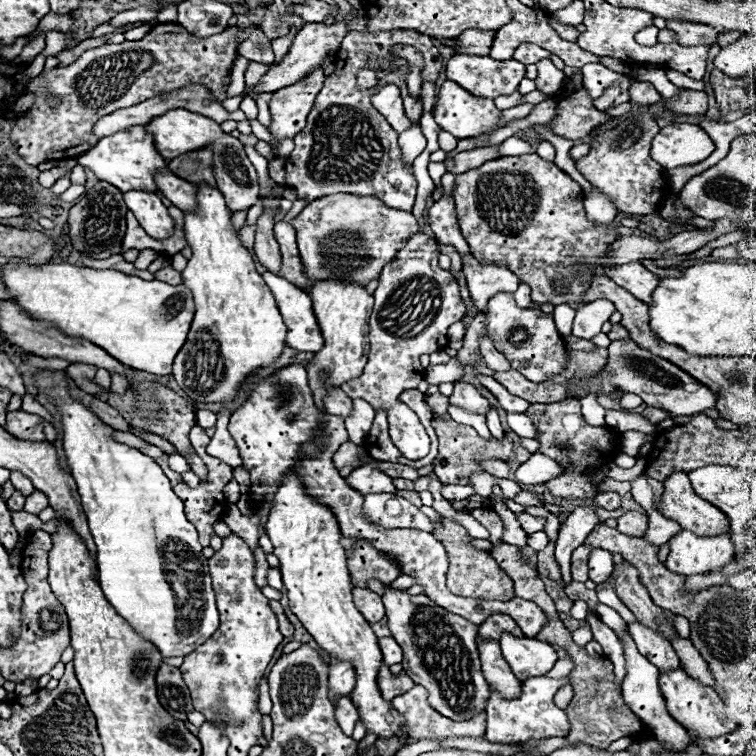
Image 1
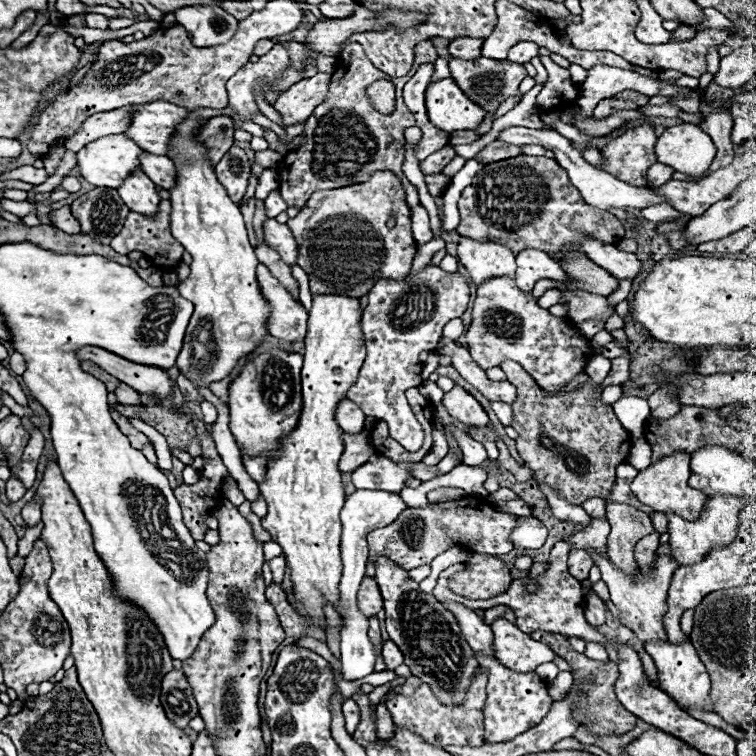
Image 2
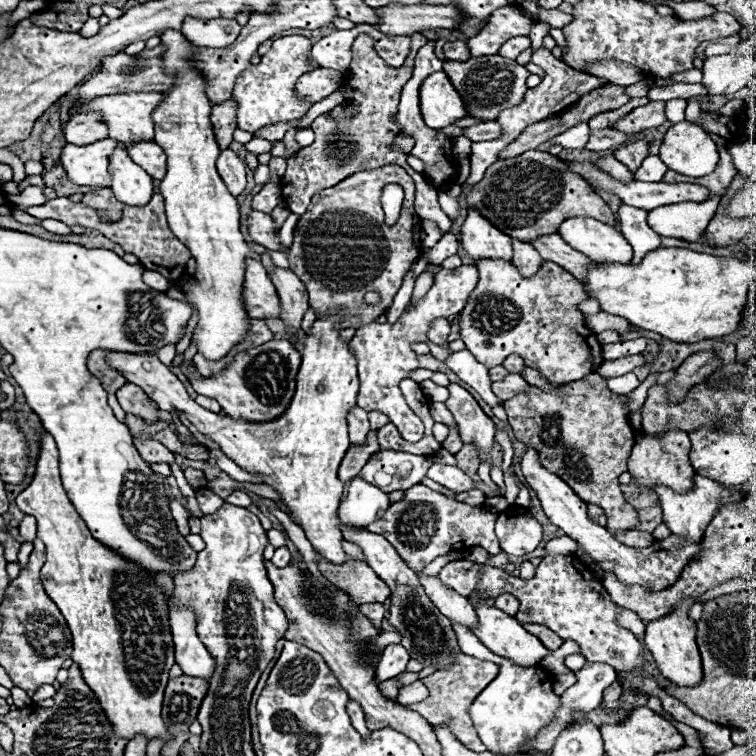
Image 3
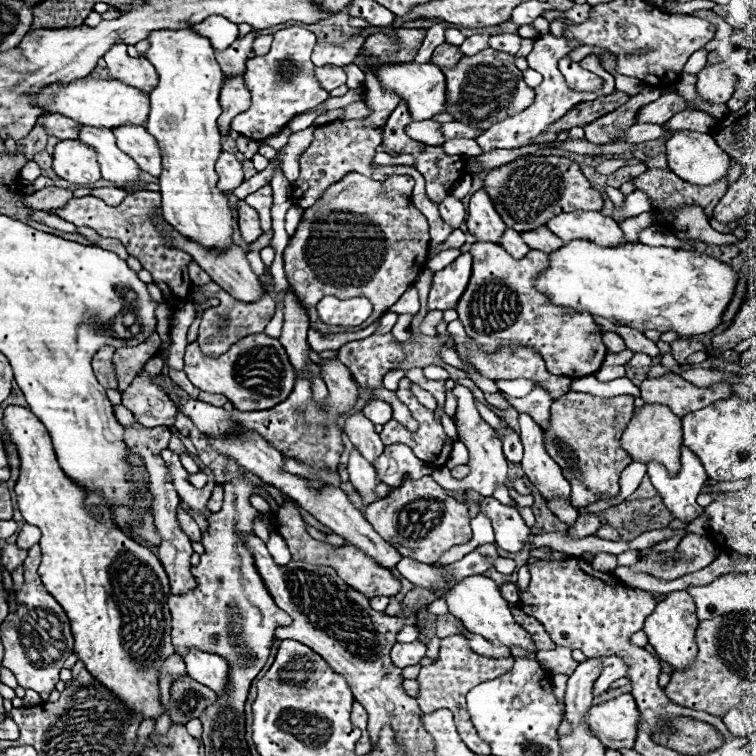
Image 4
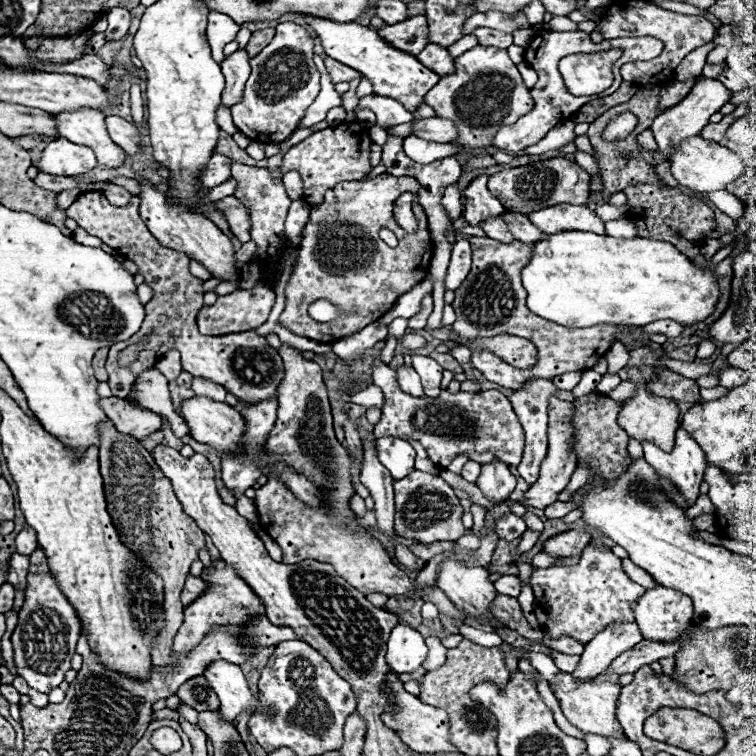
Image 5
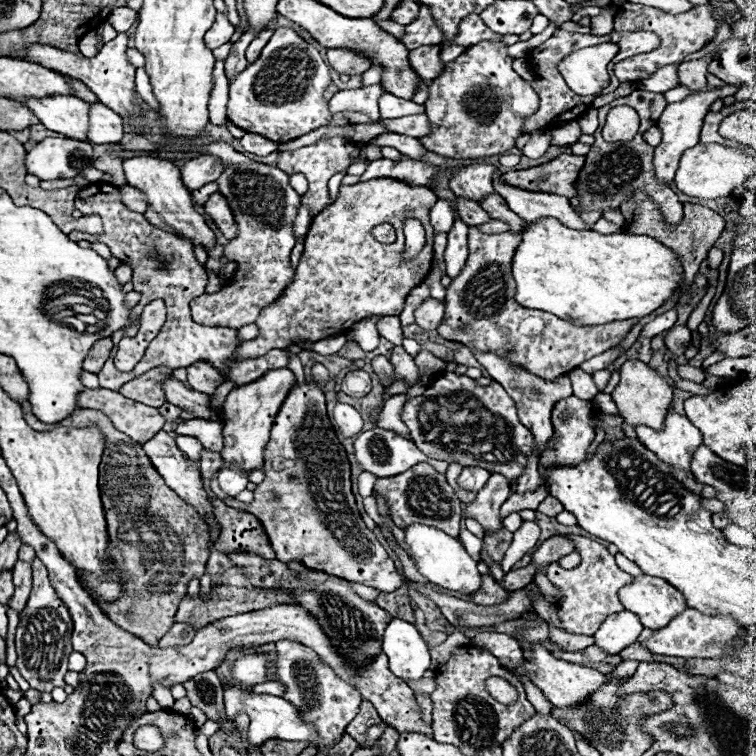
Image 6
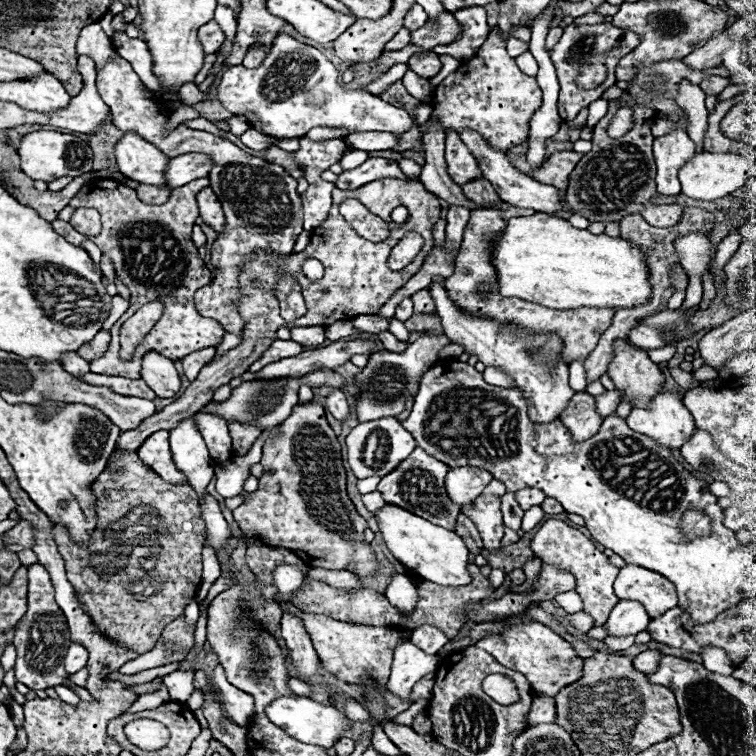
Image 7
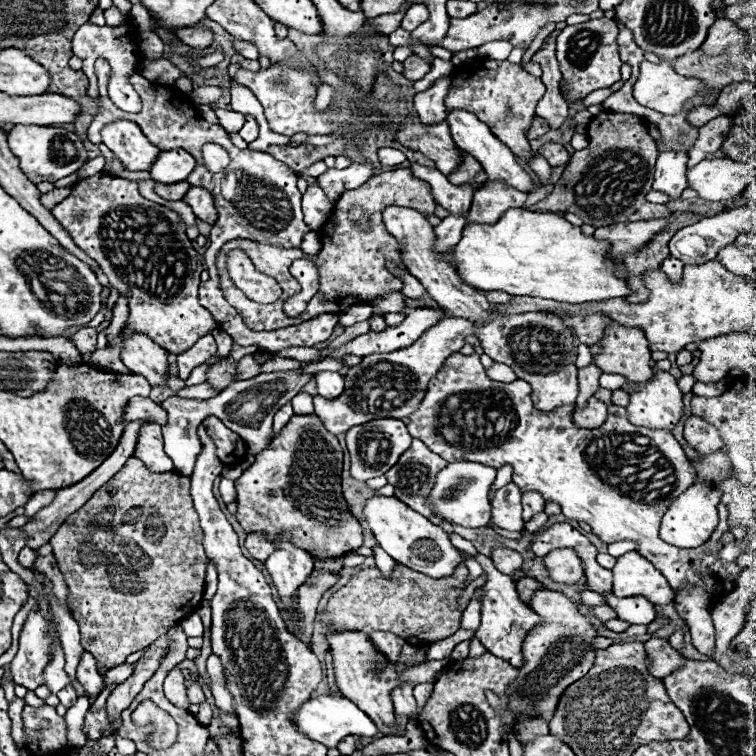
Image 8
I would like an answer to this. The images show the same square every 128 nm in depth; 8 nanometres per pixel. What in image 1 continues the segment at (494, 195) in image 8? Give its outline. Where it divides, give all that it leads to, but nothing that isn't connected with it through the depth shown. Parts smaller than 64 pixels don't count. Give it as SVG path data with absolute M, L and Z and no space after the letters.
M496 294L488 302L486 312L486 324L488 324L488 336L492 338L498 352L502 352L510 366L524 374L528 380L544 382L552 374L558 374L568 364L566 358L566 346L556 330L556 324L552 320L552 314L544 314L538 308L518 308L512 294Z

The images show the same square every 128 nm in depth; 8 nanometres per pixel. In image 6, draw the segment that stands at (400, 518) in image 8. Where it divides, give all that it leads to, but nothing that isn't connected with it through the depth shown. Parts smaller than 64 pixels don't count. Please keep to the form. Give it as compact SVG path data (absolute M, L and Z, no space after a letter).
M412 524L406 530L406 544L410 546L410 552L416 558L416 566L420 570L420 574L424 574L428 582L432 582L436 586L442 586L446 590L464 594L464 596L478 592L478 588L482 586L480 572L478 572L478 562L472 560L466 554L466 550L462 548L458 538L452 538L452 536L432 528L432 526Z

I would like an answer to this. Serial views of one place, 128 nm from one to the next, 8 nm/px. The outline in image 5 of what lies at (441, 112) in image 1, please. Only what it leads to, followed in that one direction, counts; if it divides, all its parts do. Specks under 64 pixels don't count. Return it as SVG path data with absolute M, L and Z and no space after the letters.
M304 16L306 22L310 22L310 26L316 30L318 38L322 40L324 52L358 70L364 78L368 78L372 82L374 94L378 96L388 96L398 100L406 110L416 112L418 106L424 104L424 96L426 92L438 84L438 74L430 72L430 68L426 68L422 62L418 62L416 56L410 56L406 52L400 52L396 48L390 48L378 34L376 30L368 30L366 26L360 26L356 22L332 22L332 20L324 20L324 18L314 18L314 16Z

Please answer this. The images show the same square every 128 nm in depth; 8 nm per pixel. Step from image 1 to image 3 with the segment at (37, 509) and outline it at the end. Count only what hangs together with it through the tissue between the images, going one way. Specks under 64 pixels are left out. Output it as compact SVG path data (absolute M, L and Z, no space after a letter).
M24 516L24 520L20 522L20 526L18 526L18 530L20 530L20 536L24 538L24 540L34 540L36 538L36 520L34 520L34 516Z

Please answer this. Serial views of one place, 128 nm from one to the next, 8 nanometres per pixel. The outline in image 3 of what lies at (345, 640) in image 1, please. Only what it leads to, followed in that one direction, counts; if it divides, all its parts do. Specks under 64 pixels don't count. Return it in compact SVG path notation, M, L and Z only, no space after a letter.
M336 310L328 314L328 318L318 318L310 332L306 332L302 366L298 370L292 404L280 418L262 424L238 422L230 416L214 414L198 406L188 396L184 384L156 356L106 352L108 364L120 372L126 382L138 384L142 390L146 390L160 410L180 410L180 416L186 416L198 428L198 432L218 442L222 452L242 470L262 474L262 484L268 484L278 492L278 500L288 508L292 522L306 532L314 552L336 566L346 558L340 546L342 532L338 520L338 504L342 500L344 482L338 478L338 466L350 448L346 412L356 406L360 388L356 356L350 352L348 342L344 342L340 336L344 330L340 324L342 316L344 312Z

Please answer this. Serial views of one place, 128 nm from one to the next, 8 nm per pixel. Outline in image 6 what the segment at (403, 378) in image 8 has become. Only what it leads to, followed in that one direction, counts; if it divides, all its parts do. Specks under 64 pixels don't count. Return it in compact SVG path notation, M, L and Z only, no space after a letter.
M376 356L376 358L372 360L372 368L374 368L374 372L376 372L376 376L378 376L378 378L388 376L392 382L396 382L396 376L394 376L394 366L390 364L390 360L388 360L386 356Z

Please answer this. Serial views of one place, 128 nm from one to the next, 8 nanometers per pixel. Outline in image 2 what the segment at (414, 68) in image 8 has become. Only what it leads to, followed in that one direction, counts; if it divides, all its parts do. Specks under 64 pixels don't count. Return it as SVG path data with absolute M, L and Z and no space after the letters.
M462 36L458 40L452 40L448 46L448 52L452 58L462 58L462 60L476 60L478 56L482 56L482 44L484 38L470 38L470 36Z

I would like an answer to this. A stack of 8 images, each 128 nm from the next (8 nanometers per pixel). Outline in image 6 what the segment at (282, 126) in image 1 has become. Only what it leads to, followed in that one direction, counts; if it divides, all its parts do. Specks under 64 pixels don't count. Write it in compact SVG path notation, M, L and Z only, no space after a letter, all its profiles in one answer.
M334 48L326 52L326 62L330 64L330 68L336 74L348 74L348 76L356 76L356 74L364 74L370 68L370 62L364 56L358 56L352 50L344 50L344 48Z

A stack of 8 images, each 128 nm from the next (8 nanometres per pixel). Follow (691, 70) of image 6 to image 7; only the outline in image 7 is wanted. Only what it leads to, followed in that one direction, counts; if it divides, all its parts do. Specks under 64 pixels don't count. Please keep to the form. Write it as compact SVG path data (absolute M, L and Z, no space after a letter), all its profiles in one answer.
M718 32L718 34L712 36L712 40L706 46L702 46L702 48L694 50L692 54L688 54L684 58L684 64L688 68L694 68L694 70L710 70L710 68L714 68L722 62L722 52L728 50L730 46L732 46L732 42L730 42L728 34Z

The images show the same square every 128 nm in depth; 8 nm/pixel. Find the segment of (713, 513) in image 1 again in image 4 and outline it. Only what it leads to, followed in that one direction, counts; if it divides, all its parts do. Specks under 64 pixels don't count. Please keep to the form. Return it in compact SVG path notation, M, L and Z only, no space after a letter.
M644 404L644 408L630 420L626 432L622 434L622 448L626 448L632 460L644 464L664 464L670 476L674 476L674 472L678 472L678 452L682 452L682 420L666 406Z

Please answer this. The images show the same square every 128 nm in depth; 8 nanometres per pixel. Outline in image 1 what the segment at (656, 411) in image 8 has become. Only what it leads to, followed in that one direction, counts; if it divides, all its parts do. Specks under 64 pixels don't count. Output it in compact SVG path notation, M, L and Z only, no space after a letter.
M682 530L670 540L670 556L666 568L674 574L702 574L716 572L722 564L728 564L734 558L734 546L730 534L716 538L700 538L692 532Z

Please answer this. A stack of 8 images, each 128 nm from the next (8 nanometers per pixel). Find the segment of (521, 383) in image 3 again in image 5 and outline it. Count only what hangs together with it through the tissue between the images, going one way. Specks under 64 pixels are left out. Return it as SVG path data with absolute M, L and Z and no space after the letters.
M554 396L548 400L548 440L550 440L548 456L542 462L538 482L532 484L530 490L526 492L526 500L522 502L524 506L534 506L534 508L544 510L552 502L556 502L558 492L564 490L564 486L570 482L570 476L574 474L574 468L576 468L576 454L574 454L574 448L572 448L572 442L570 442L572 436L574 436L574 428L570 424L572 412L574 412L572 402L564 402L564 400L558 400Z

